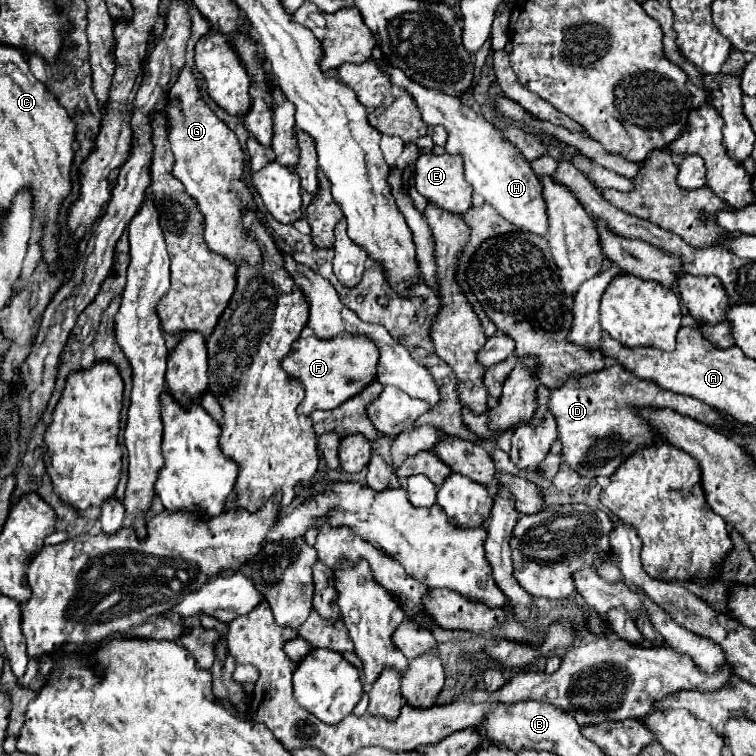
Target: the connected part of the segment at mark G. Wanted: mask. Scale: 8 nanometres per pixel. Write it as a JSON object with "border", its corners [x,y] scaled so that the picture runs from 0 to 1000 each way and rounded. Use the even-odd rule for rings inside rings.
{"border":[[[243,87],[235,95],[225,127],[228,132],[222,132],[220,153],[225,161],[222,183],[233,206],[230,233],[246,246],[246,254],[262,267],[272,288],[272,323],[312,349],[317,349],[317,344],[331,349],[344,347],[347,339],[339,317],[320,302],[320,275],[339,275],[339,270],[323,241],[323,201],[312,177],[267,132],[262,108],[251,90]]]}

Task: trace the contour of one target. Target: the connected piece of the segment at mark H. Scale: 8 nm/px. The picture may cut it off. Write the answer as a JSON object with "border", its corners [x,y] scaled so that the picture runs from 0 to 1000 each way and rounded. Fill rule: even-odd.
{"border":[[[505,79],[503,85],[516,98],[521,114],[537,116],[548,127],[558,148],[558,159],[566,167],[587,167],[587,172],[593,175],[587,196],[590,201],[608,204],[614,209],[616,238],[627,249],[627,254],[635,257],[646,270],[651,270],[675,296],[693,302],[704,310],[722,312],[725,283],[722,283],[722,270],[717,259],[717,243],[706,230],[701,214],[693,212],[693,206],[677,188],[667,185],[667,177],[656,169],[656,164],[643,159],[638,151],[630,151],[619,140],[614,140],[606,130],[579,119],[566,119],[545,108],[542,103],[537,103],[532,93],[516,87],[511,79]]]}

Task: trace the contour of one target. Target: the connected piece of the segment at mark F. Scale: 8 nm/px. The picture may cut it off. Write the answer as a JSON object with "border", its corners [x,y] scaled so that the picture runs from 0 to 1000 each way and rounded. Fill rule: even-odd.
{"border":[[[455,439],[455,444],[442,444],[434,450],[423,450],[421,444],[392,450],[373,484],[402,508],[405,524],[394,537],[394,545],[410,550],[415,542],[439,542],[455,529],[471,524],[471,519],[479,519],[497,500],[500,471],[497,455],[479,442],[460,444],[460,439]]]}

